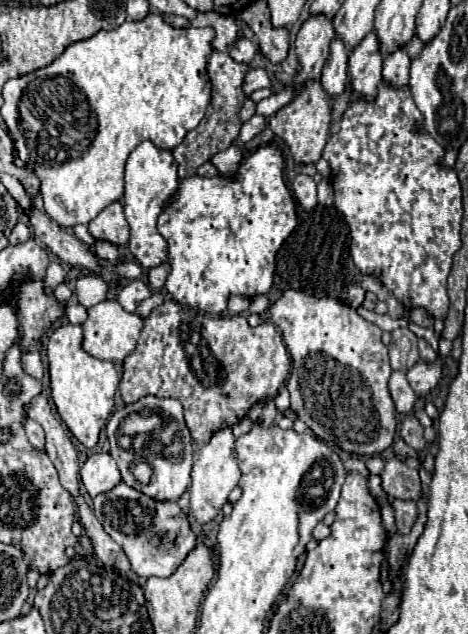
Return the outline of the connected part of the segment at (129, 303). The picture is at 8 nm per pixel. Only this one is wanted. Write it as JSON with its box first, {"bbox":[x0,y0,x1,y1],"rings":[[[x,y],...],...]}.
{"bbox":[110,280,152,312],"rings":[[[112,280],[110,282],[110,288],[118,288],[118,302],[128,312],[134,312],[138,302],[142,302],[148,296],[152,296],[152,290],[142,280],[132,280],[130,284],[124,284],[124,286],[120,286],[118,280]]]}

